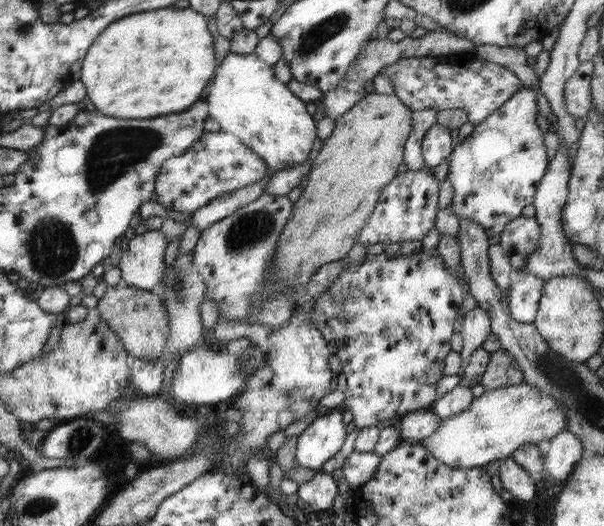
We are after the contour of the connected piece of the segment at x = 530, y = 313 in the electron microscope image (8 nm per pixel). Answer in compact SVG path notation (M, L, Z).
M531 272L514 275L510 281L506 299L510 314L515 321L533 324L539 309L541 295L544 295L544 283L544 279Z

